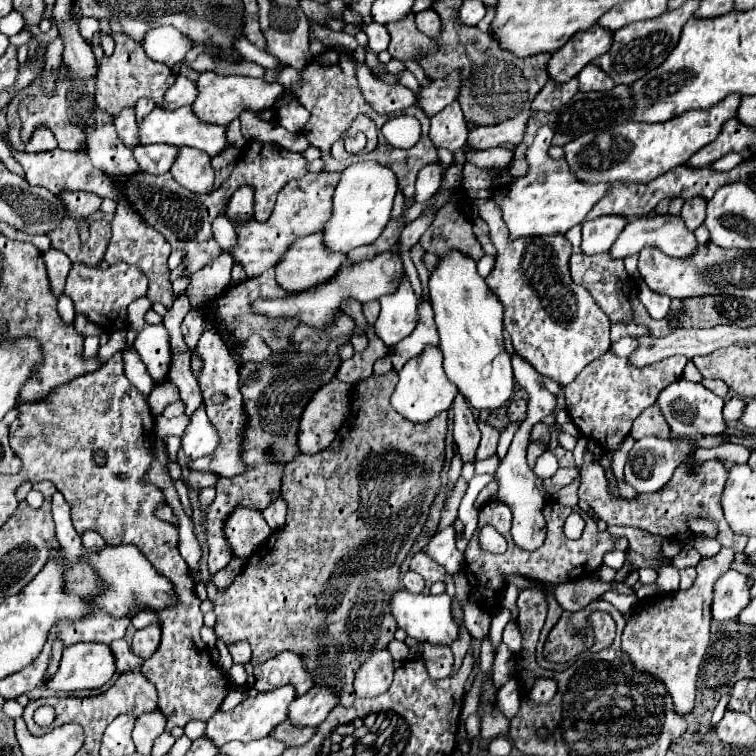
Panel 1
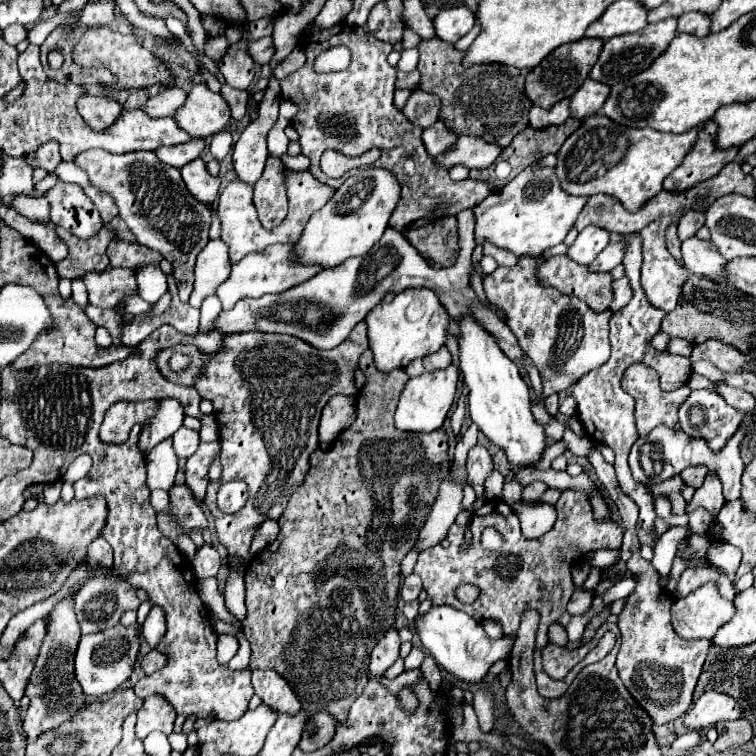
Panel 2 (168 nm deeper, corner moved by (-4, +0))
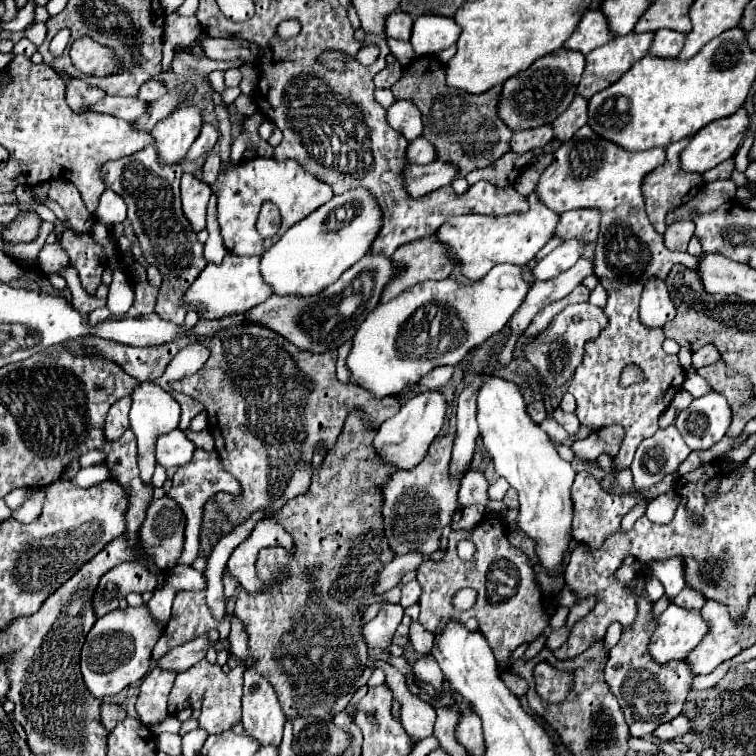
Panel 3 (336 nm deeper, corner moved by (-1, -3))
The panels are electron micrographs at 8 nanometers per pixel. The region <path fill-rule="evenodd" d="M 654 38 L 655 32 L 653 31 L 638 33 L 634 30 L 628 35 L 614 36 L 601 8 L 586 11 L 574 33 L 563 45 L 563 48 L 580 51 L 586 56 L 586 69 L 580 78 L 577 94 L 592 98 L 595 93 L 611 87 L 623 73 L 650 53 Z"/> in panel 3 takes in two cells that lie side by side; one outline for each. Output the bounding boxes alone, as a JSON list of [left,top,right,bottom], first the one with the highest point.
[[563,8,614,56],[577,30,655,98]]

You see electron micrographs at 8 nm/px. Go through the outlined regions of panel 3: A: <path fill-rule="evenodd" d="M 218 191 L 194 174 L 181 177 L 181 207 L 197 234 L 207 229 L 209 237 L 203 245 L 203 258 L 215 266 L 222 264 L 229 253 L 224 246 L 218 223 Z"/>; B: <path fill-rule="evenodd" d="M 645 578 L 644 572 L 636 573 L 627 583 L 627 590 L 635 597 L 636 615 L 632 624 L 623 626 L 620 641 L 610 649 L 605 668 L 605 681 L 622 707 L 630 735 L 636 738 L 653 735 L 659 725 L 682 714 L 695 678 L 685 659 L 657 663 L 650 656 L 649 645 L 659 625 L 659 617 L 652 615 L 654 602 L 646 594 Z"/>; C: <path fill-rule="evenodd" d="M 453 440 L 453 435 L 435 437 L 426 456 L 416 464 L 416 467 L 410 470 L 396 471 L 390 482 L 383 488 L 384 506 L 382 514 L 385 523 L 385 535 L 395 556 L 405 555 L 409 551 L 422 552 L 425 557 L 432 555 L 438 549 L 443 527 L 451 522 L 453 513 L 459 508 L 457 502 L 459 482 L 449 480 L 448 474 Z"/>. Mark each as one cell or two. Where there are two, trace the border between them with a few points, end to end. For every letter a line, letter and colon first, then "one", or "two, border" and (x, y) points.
A: two, border (213, 190), (207, 200), (205, 228)
B: one
C: one

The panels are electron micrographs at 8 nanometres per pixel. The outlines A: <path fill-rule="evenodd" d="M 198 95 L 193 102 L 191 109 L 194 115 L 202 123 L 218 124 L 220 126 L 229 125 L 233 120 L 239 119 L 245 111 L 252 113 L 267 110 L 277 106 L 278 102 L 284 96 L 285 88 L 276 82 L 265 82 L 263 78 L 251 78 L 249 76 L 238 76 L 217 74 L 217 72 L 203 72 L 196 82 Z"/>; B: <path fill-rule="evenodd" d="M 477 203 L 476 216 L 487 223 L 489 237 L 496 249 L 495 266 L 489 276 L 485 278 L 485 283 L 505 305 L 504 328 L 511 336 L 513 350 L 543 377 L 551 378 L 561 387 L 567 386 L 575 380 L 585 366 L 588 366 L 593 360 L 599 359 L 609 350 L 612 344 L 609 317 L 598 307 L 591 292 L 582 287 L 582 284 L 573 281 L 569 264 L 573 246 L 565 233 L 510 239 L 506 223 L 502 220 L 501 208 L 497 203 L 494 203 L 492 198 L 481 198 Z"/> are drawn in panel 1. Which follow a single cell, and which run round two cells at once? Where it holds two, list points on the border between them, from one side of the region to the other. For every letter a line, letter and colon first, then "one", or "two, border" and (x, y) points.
A: one
B: one

